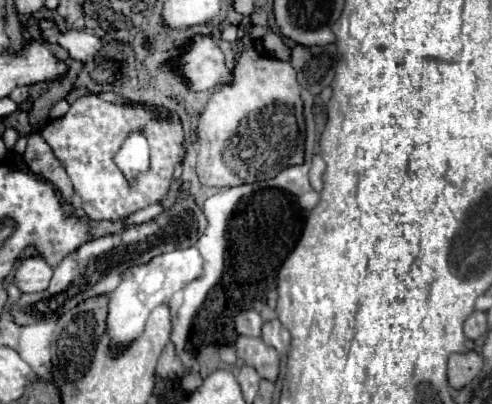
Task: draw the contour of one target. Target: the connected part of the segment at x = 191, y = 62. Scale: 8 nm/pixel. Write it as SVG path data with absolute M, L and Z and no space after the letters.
M196 36L186 54L178 56L174 64L190 80L192 90L212 90L220 84L230 84L232 76L224 64L224 54L210 36Z

